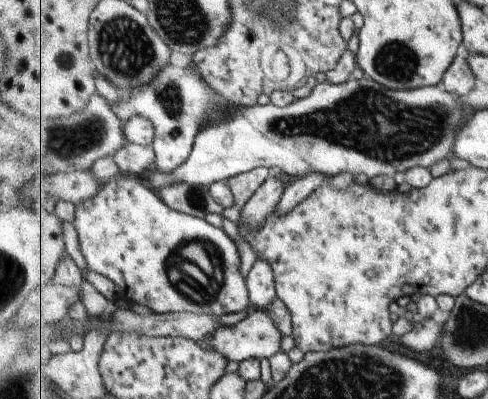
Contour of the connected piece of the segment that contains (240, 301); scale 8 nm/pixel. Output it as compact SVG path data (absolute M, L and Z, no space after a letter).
M120 173L119 176L114 177L109 183L104 184L101 192L94 198L77 205L77 219L71 225L70 230L78 235L81 252L86 260L86 268L88 270L98 272L110 279L114 284L118 284L120 290L126 292L131 302L144 304L144 306L148 306L154 313L202 312L222 316L222 314L230 314L230 312L232 314L234 312L242 312L242 310L246 310L248 306L252 305L247 278L244 278L242 272L240 272L242 260L240 260L240 252L238 252L234 240L222 230L222 227L212 226L212 224L208 224L203 218L190 216L185 212L178 212L170 205L167 205L156 190L153 190L149 184L144 181L141 182L136 177L131 178L130 176L123 176Z

